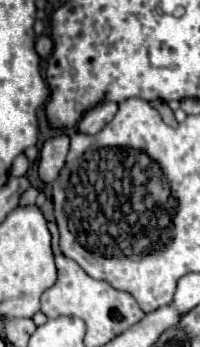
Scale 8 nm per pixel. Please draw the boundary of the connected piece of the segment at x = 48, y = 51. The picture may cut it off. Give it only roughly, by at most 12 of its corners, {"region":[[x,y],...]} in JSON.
{"region":[[47,34],[39,36],[35,50],[39,56],[53,54],[53,40]]}

